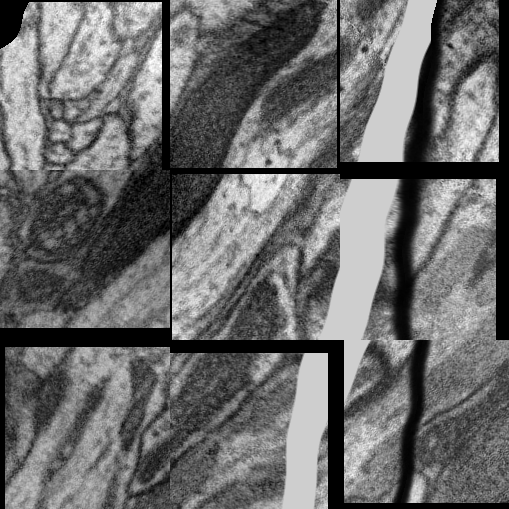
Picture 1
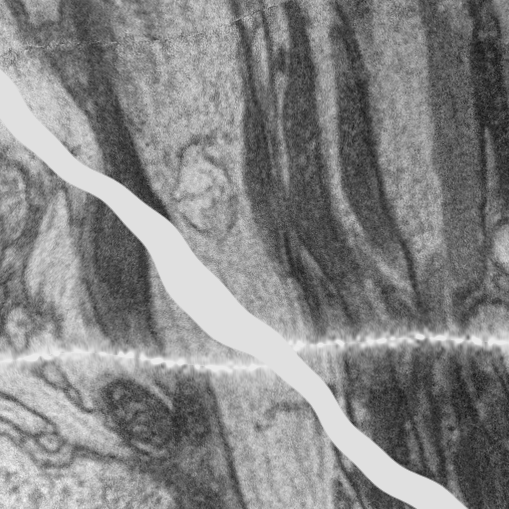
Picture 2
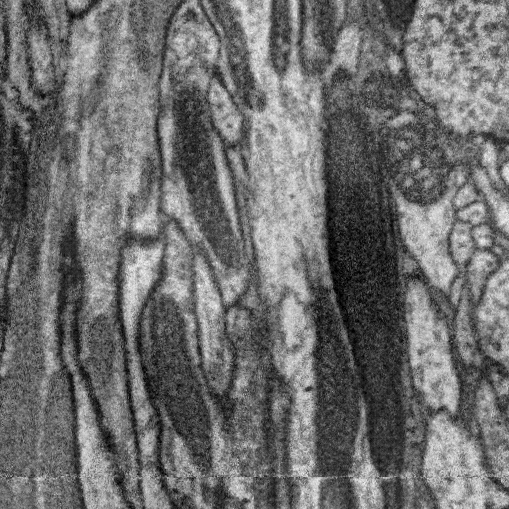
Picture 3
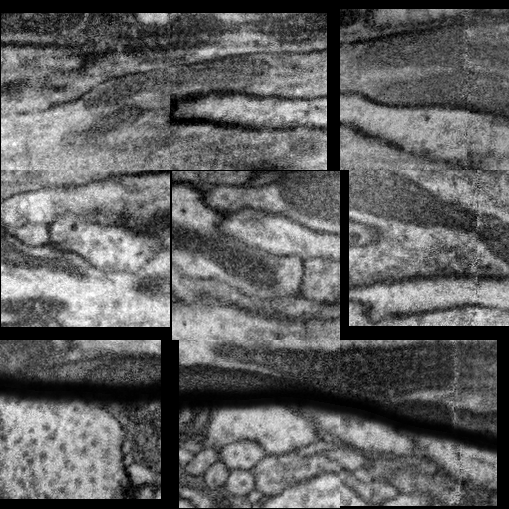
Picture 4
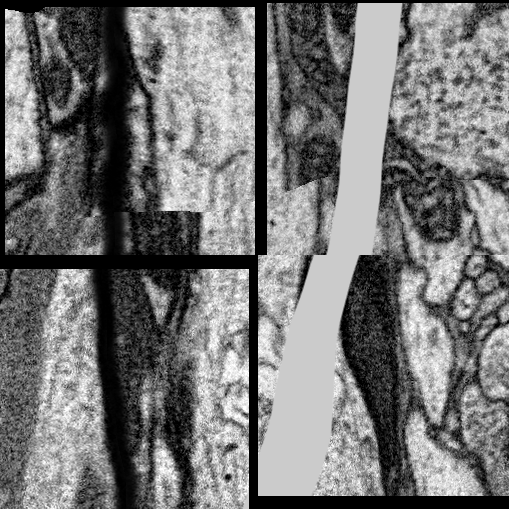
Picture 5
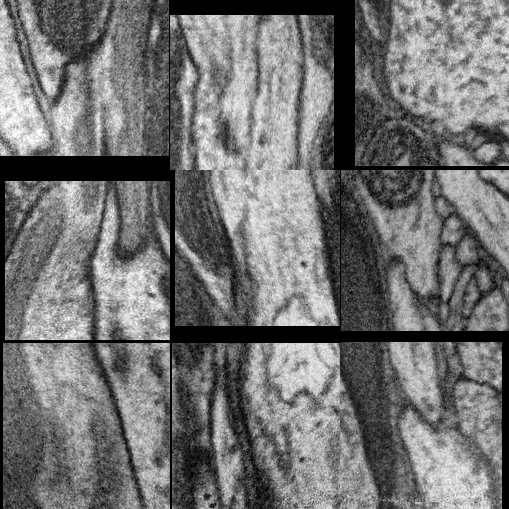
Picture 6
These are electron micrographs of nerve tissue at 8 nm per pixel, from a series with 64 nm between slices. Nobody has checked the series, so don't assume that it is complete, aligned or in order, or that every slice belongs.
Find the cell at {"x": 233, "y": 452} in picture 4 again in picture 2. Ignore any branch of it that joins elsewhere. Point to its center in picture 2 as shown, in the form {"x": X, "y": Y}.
{"x": 17, "y": 324}

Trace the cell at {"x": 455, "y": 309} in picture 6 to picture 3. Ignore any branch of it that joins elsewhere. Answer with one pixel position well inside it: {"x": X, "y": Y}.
{"x": 466, "y": 341}

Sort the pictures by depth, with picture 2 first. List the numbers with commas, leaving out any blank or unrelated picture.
2, 5, 6, 1, 3, 4

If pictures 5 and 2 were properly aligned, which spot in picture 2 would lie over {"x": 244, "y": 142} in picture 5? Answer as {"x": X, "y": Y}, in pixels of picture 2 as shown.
{"x": 257, "y": 435}

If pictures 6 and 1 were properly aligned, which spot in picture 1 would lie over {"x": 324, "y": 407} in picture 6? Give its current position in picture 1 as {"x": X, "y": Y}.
{"x": 285, "y": 118}

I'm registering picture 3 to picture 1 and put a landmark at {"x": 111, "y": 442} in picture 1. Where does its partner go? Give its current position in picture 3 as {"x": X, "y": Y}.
{"x": 242, "y": 16}

